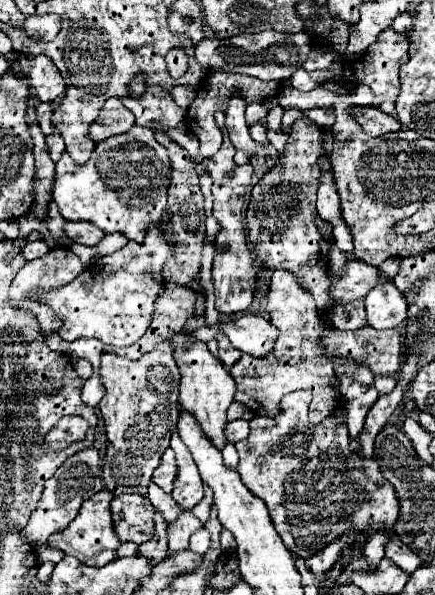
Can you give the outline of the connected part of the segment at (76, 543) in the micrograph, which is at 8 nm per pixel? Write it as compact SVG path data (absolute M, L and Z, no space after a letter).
M101 490L99 494L91 496L79 508L79 514L75 516L75 520L63 532L57 532L55 536L51 536L51 540L47 544L51 548L57 548L57 550L61 550L65 554L75 556L77 560L81 560L87 566L105 566L111 560L115 560L115 552L121 546L121 542L115 536L113 522L111 522L111 508L109 508L111 500L113 500L113 494L107 492L107 490Z

